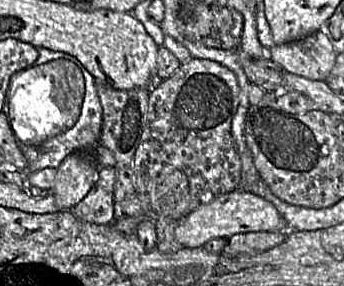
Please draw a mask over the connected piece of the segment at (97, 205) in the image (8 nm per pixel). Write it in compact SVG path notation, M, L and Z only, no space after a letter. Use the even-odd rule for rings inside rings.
M100 166L98 179L88 194L71 211L80 220L97 224L112 224L115 219L115 167Z

